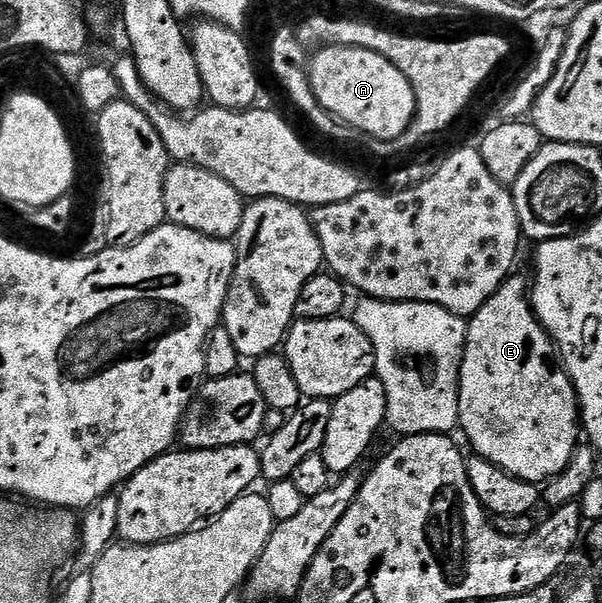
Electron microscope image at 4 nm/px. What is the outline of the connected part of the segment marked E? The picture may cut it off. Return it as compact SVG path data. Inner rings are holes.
M511 276L502 283L497 291L489 300L481 306L468 319L466 327L466 345L462 348L462 357L458 367L458 426L460 430L466 433L466 438L470 441L470 446L477 457L488 460L492 464L496 464L504 472L508 472L512 476L516 476L525 482L533 482L535 484L545 484L559 474L564 467L570 462L570 457L574 451L574 447L580 441L580 415L578 412L578 397L574 391L574 386L570 382L565 369L556 361L556 347L554 339L550 337L550 333L542 327L538 317L534 314L534 307L530 304L530 296L528 293L528 282L517 276Z

